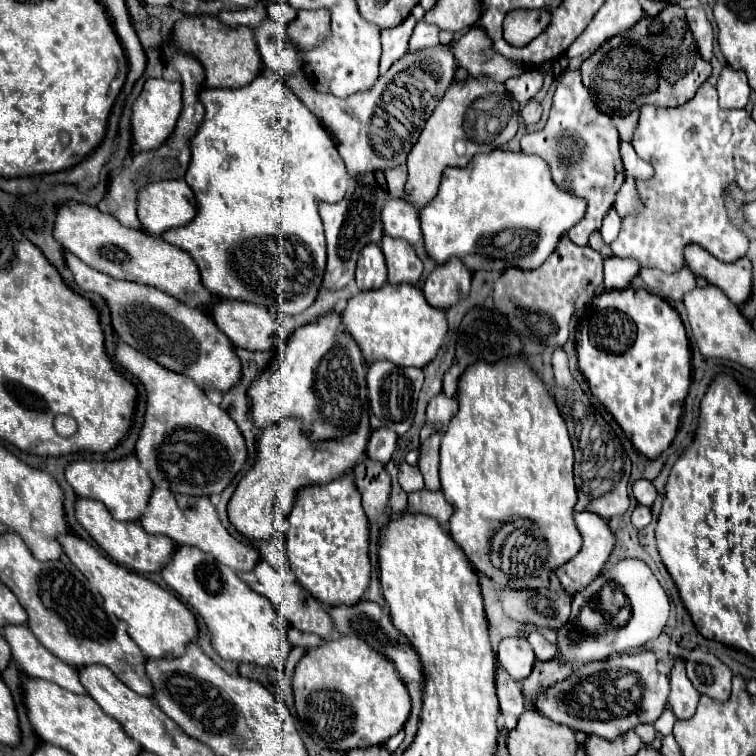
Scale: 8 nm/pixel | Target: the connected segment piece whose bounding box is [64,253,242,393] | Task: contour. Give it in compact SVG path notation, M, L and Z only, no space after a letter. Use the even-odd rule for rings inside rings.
M66 253L64 259L80 289L98 293L106 301L112 327L124 343L148 355L162 367L188 375L204 391L224 393L232 389L236 381L240 381L242 365L234 353L232 343L228 341L228 337L224 337L224 333L220 333L220 329L216 329L212 317L208 317L204 311L200 311L198 307L188 307L186 303L160 291L158 287L104 275L72 253Z

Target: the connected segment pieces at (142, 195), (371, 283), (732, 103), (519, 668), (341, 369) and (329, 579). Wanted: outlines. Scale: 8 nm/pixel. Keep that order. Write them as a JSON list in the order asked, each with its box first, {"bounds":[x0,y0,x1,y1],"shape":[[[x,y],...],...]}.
[{"bounds":[136,179,196,235],"shape":[[[182,179],[152,181],[136,191],[136,213],[148,233],[162,235],[166,229],[192,221],[196,213],[194,193]]]},{"bounds":[356,243,386,291],"shape":[[[370,243],[360,251],[356,283],[360,291],[380,289],[386,283],[386,263],[384,263],[384,253],[380,245]]]},{"bounds":[716,65,750,109],"shape":[[[726,65],[718,77],[716,89],[720,93],[722,109],[744,109],[750,99],[750,85],[742,69],[732,69]]]},{"bounds":[498,637,536,681],"shape":[[[506,637],[498,645],[498,661],[514,681],[522,681],[536,661],[532,647],[522,637]]]},{"bounds":[248,311,368,441],"shape":[[[332,311],[296,329],[280,357],[250,385],[248,399],[252,421],[258,429],[292,417],[300,421],[312,441],[338,439],[354,433],[368,403],[366,365],[352,337],[340,329],[340,313]]]},{"bounds":[286,475,370,605],"shape":[[[346,475],[328,485],[302,489],[296,495],[288,523],[286,553],[298,583],[326,605],[360,601],[370,583],[370,527],[354,479]]]}]

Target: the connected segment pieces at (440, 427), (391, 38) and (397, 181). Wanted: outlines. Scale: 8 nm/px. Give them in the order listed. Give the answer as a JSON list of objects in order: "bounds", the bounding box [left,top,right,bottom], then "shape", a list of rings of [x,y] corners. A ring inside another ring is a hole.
[{"bounds":[426,393,458,433],"shape":[[[440,393],[434,399],[430,399],[426,407],[426,421],[436,425],[436,433],[444,433],[456,411],[458,411],[456,399],[448,399],[444,397],[444,393]]]},{"bounds":[380,15,416,75],"shape":[[[408,15],[402,23],[392,29],[382,31],[382,59],[380,59],[380,75],[384,75],[400,57],[404,57],[408,49],[408,39],[416,25],[414,15]]]},{"bounds":[386,165,408,199],"shape":[[[400,165],[400,167],[396,167],[396,169],[386,171],[386,181],[388,181],[388,189],[390,189],[390,195],[392,195],[392,197],[396,197],[396,199],[402,197],[406,177],[408,177],[406,165]]]}]

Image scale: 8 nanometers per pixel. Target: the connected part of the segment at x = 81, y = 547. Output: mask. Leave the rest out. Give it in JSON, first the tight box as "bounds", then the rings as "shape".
{"bounds":[58,533,198,657],"shape":[[[72,533],[58,535],[58,543],[62,545],[68,559],[84,573],[92,594],[106,601],[98,602],[104,607],[104,611],[108,615],[116,615],[128,625],[128,635],[136,641],[136,645],[140,645],[146,657],[178,657],[180,653],[184,653],[186,643],[196,639],[198,625],[196,625],[194,615],[170,591],[110,561],[88,541]]]}

